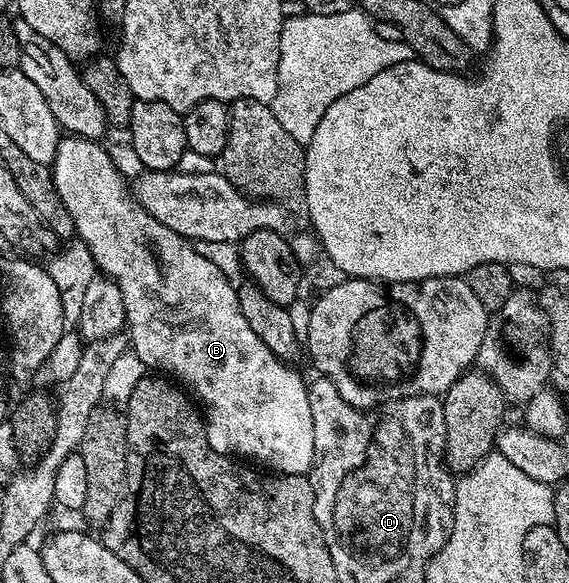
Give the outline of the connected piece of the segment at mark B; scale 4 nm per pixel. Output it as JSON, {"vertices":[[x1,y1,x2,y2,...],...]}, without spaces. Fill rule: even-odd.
{"vertices":[[63,136,52,172,56,191,60,191,60,199,72,219,77,238,91,249,97,268,115,281,122,291,128,341,133,352,146,366,155,365,158,368,155,370,165,371,171,378,177,379,201,402,208,443,217,453,237,455,251,462,263,461,271,465,266,467,279,474,309,474,315,464,316,442,312,439,307,382,302,382,301,375,292,369,294,367,285,360,279,360,252,331,240,309,238,291,231,278,224,276,216,263,208,263,208,259,204,259,204,255,200,255,187,238,164,227,164,223,143,209,131,194,130,197,126,194,126,185,113,159,98,144,94,139],[153,252,163,261,162,269,154,265]]}

